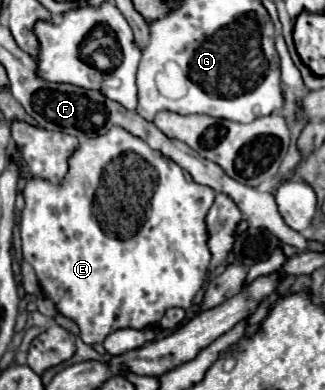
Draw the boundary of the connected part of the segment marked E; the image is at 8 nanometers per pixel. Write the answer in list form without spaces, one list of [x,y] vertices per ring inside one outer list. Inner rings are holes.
[[[112,127],[106,135],[100,135],[96,139],[90,139],[84,145],[78,145],[74,149],[74,153],[68,157],[68,171],[66,177],[60,183],[52,183],[46,181],[42,177],[34,177],[26,183],[24,187],[24,211],[22,211],[22,227],[20,227],[20,235],[22,235],[22,253],[26,257],[26,261],[34,267],[36,275],[38,275],[38,283],[40,289],[54,301],[56,309],[60,315],[72,319],[78,327],[80,327],[80,337],[84,343],[94,345],[94,343],[102,343],[112,331],[122,329],[122,327],[134,327],[134,329],[142,329],[146,325],[156,325],[160,323],[160,319],[164,317],[166,309],[170,307],[180,307],[180,309],[188,309],[194,301],[194,297],[198,295],[202,281],[206,277],[208,265],[210,265],[210,251],[206,245],[208,239],[208,231],[206,231],[206,223],[204,217],[214,201],[214,191],[206,185],[198,185],[198,183],[188,183],[184,179],[182,169],[168,157],[164,157],[158,151],[152,151],[142,139],[130,135],[128,131],[124,131],[122,127]],[[162,173],[166,173],[166,197],[162,197]]]

